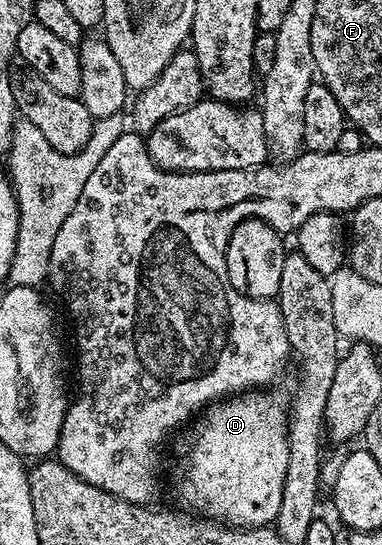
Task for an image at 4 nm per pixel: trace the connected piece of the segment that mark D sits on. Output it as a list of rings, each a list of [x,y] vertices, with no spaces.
[[[246,391],[230,395],[200,414],[199,420],[192,426],[193,442],[185,457],[185,470],[177,481],[177,493],[185,500],[189,508],[186,510],[202,518],[243,529],[269,527],[276,522],[279,503],[283,499],[283,479],[287,475],[289,411],[269,393]]]

